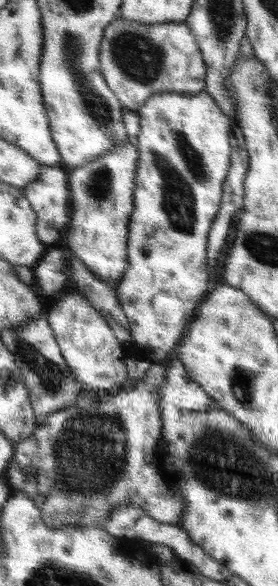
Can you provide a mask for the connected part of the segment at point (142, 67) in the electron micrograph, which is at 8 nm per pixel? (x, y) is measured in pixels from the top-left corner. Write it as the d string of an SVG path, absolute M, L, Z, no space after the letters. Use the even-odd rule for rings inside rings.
M117 16L105 28L101 39L99 60L101 74L107 86L113 91L122 106L137 110L153 94L157 93L200 93L205 89L207 65L197 45L193 32L184 21L177 23L139 23ZM164 40L169 40L173 48L189 54L189 66L185 82L173 80L165 64Z

